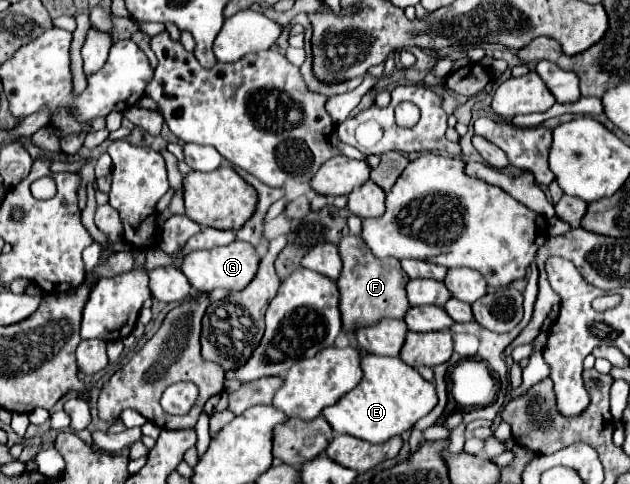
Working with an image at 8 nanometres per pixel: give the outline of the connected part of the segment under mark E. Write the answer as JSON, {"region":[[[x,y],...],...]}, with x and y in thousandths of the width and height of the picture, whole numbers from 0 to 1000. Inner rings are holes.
{"region":[[[579,731],[573,740],[576,781],[538,831],[513,843],[513,864],[525,876],[532,897],[554,897],[583,913],[611,913],[621,901],[637,901],[656,876],[684,851],[694,831],[690,798],[668,781],[668,773],[646,756],[637,740]]]}

